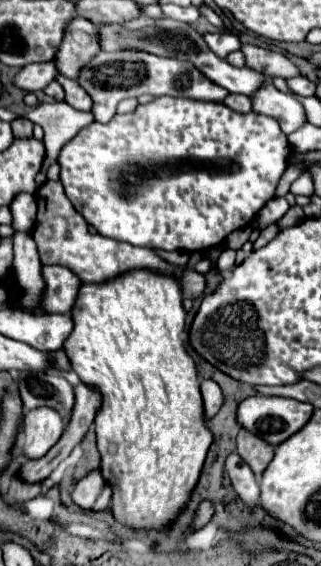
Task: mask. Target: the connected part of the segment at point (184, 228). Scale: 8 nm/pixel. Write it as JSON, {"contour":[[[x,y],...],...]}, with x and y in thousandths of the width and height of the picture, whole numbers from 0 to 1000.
{"contour":[[[492,171],[492,175],[480,175],[455,186],[430,186],[417,200],[355,203],[349,214],[330,217],[330,221],[287,217],[287,221],[262,224],[237,239],[237,246],[212,249],[206,260],[187,267],[181,288],[193,295],[187,299],[187,320],[206,334],[212,352],[224,355],[231,369],[268,387],[268,394],[280,394],[312,415],[361,422],[361,426],[386,426],[386,429],[405,429],[405,433],[461,436],[461,440],[623,443],[623,440],[692,433],[723,408],[754,405],[754,401],[766,401],[791,390],[798,376],[854,348],[860,327],[866,327],[879,306],[897,295],[903,270],[910,270],[910,260],[903,260],[891,239],[872,231],[872,221],[860,217],[860,210],[847,210],[847,207],[804,203],[804,200],[754,203],[754,200],[723,196],[698,182],[636,182],[636,178],[573,175],[573,171]]]}

